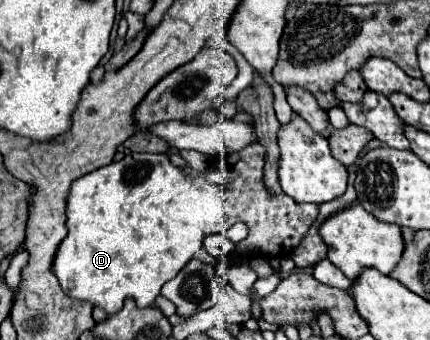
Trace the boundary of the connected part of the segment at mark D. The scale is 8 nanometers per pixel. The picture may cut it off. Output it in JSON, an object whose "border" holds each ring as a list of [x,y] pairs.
{"border":[[[131,153],[131,155],[125,155],[121,161],[113,161],[105,167],[99,167],[87,175],[83,175],[81,179],[77,179],[73,185],[71,185],[71,191],[69,191],[69,197],[67,197],[67,237],[61,241],[59,249],[57,249],[57,255],[55,255],[55,263],[53,263],[53,271],[63,287],[65,293],[69,293],[71,297],[77,297],[77,299],[83,299],[83,301],[89,301],[91,305],[97,305],[101,309],[107,311],[107,315],[113,315],[117,313],[121,307],[123,307],[123,301],[127,297],[133,297],[137,301],[137,307],[145,309],[145,307],[151,307],[155,297],[159,295],[161,287],[171,281],[187,263],[189,259],[201,249],[203,245],[203,213],[201,213],[201,201],[199,201],[199,193],[202,195],[208,195],[208,188],[210,183],[193,183],[191,177],[187,173],[183,173],[179,167],[175,167],[171,161],[169,161],[169,155],[167,153]]]}

